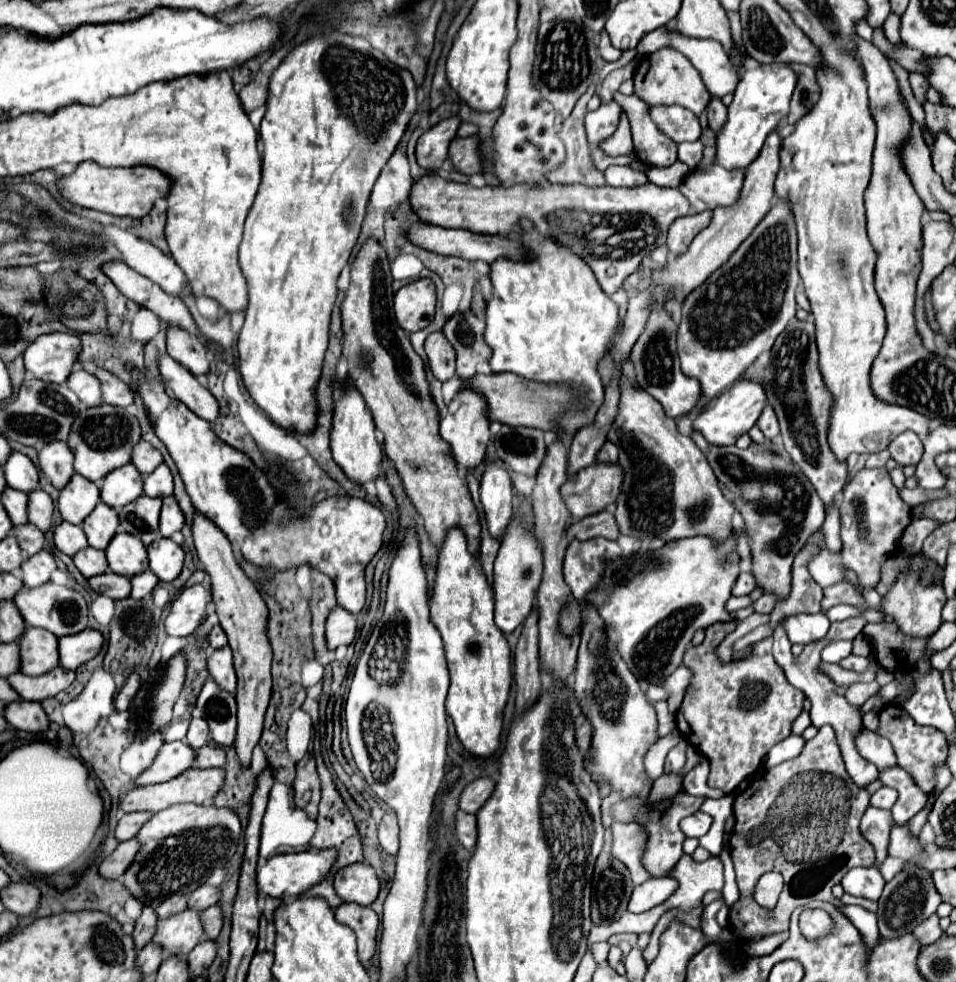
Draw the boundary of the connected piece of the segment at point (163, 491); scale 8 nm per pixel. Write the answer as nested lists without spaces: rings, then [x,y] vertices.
[[[160,464],[152,474],[144,478],[144,494],[152,498],[164,498],[174,492],[172,474],[166,464]]]

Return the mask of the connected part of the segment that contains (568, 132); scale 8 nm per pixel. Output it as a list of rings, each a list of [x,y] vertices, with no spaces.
[[[592,84],[586,90],[586,94],[582,94],[582,98],[576,102],[572,114],[564,120],[562,128],[558,130],[558,138],[566,146],[566,158],[558,168],[554,168],[546,174],[546,178],[550,182],[584,184],[584,186],[606,184],[604,174],[600,170],[596,170],[596,166],[592,164],[592,158],[590,158],[592,146],[586,140],[586,130],[584,130],[586,104],[588,104],[590,96],[594,94],[594,88],[596,88],[596,84]]]

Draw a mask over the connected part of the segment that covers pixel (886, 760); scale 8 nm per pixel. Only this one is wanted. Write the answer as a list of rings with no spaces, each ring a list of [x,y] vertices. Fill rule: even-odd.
[[[864,728],[856,738],[856,746],[868,762],[878,766],[878,770],[888,770],[896,766],[896,756],[890,742],[886,742],[886,738],[878,736],[876,732],[870,732]]]

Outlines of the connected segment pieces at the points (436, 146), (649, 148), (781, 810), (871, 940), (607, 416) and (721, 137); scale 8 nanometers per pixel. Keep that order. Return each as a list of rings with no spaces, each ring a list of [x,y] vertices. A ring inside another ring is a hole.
[[[450,116],[442,122],[438,122],[436,126],[428,128],[416,146],[416,158],[418,164],[424,166],[426,170],[440,170],[442,162],[448,156],[448,146],[450,140],[456,136],[458,126],[462,124],[460,116]]]
[[[617,91],[614,100],[622,104],[630,126],[636,156],[648,166],[670,166],[676,162],[676,144],[666,134],[662,134],[652,118],[646,118],[646,102],[636,95],[624,95]]]
[[[822,726],[818,734],[806,742],[800,756],[770,768],[764,774],[764,778],[754,780],[746,790],[742,790],[734,798],[736,826],[730,838],[730,854],[734,860],[736,882],[740,888],[740,902],[730,907],[728,928],[736,934],[740,942],[788,930],[792,910],[798,906],[808,906],[814,900],[828,900],[832,904],[842,904],[832,896],[832,886],[838,884],[850,868],[874,864],[874,848],[870,846],[868,840],[862,838],[858,830],[860,818],[864,816],[868,804],[870,804],[870,794],[854,786],[852,778],[848,776],[836,742],[836,734],[830,726]],[[768,870],[778,870],[786,882],[777,905],[771,912],[766,912],[752,900],[754,884]]]
[[[840,906],[838,910],[856,926],[856,930],[860,932],[860,936],[864,940],[864,946],[868,950],[878,946],[880,934],[878,934],[878,926],[876,926],[876,914],[864,910],[860,906]]]
[[[612,382],[606,388],[604,402],[602,402],[600,410],[596,412],[594,422],[580,428],[578,434],[574,436],[574,442],[570,446],[568,476],[574,476],[578,470],[596,462],[596,454],[602,448],[602,444],[606,442],[606,434],[614,422],[614,414],[618,410],[618,398],[620,398],[618,386],[616,386],[616,382]]]
[[[749,57],[740,73],[740,82],[734,90],[734,100],[728,106],[728,118],[716,134],[714,164],[724,166],[726,170],[744,170],[748,164],[752,164],[760,154],[766,136],[782,120],[786,120],[794,86],[796,74],[794,70],[788,70],[786,64],[780,64],[780,68],[774,72],[770,66],[761,66]]]

